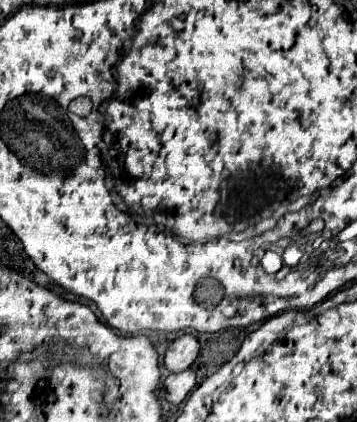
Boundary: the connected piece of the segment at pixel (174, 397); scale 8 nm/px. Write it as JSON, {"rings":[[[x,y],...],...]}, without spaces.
{"rings":[[[188,367],[188,369],[184,369],[184,371],[180,371],[180,373],[170,373],[168,377],[166,377],[166,381],[162,383],[162,387],[166,389],[166,393],[168,395],[164,395],[170,403],[180,403],[180,401],[184,401],[184,397],[194,389],[194,385],[196,385],[196,373],[194,373],[194,369],[192,367]]]}

